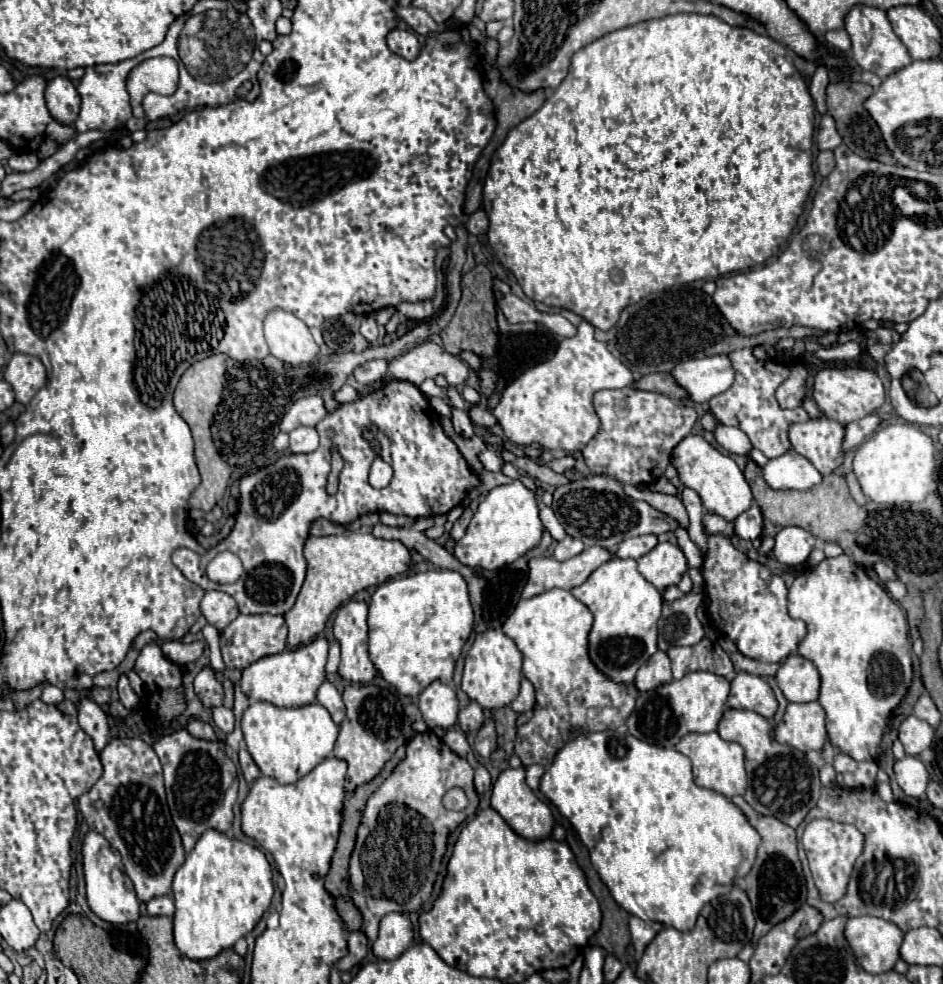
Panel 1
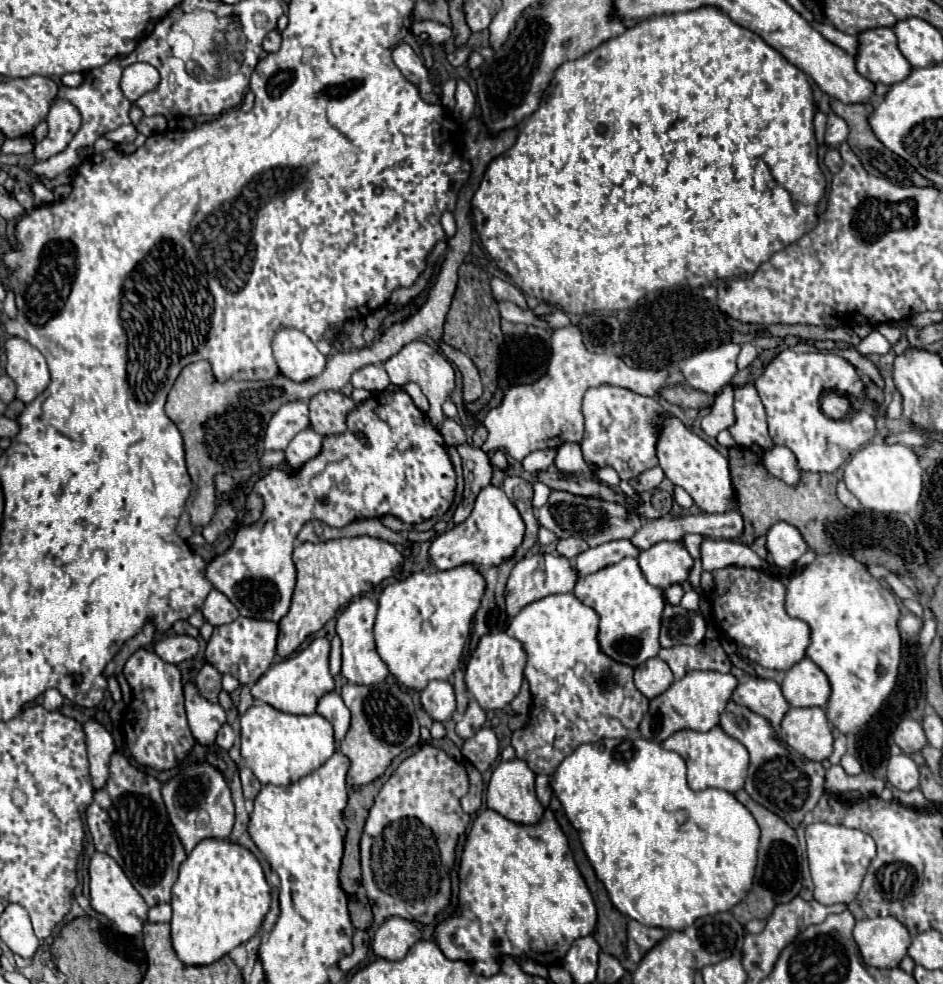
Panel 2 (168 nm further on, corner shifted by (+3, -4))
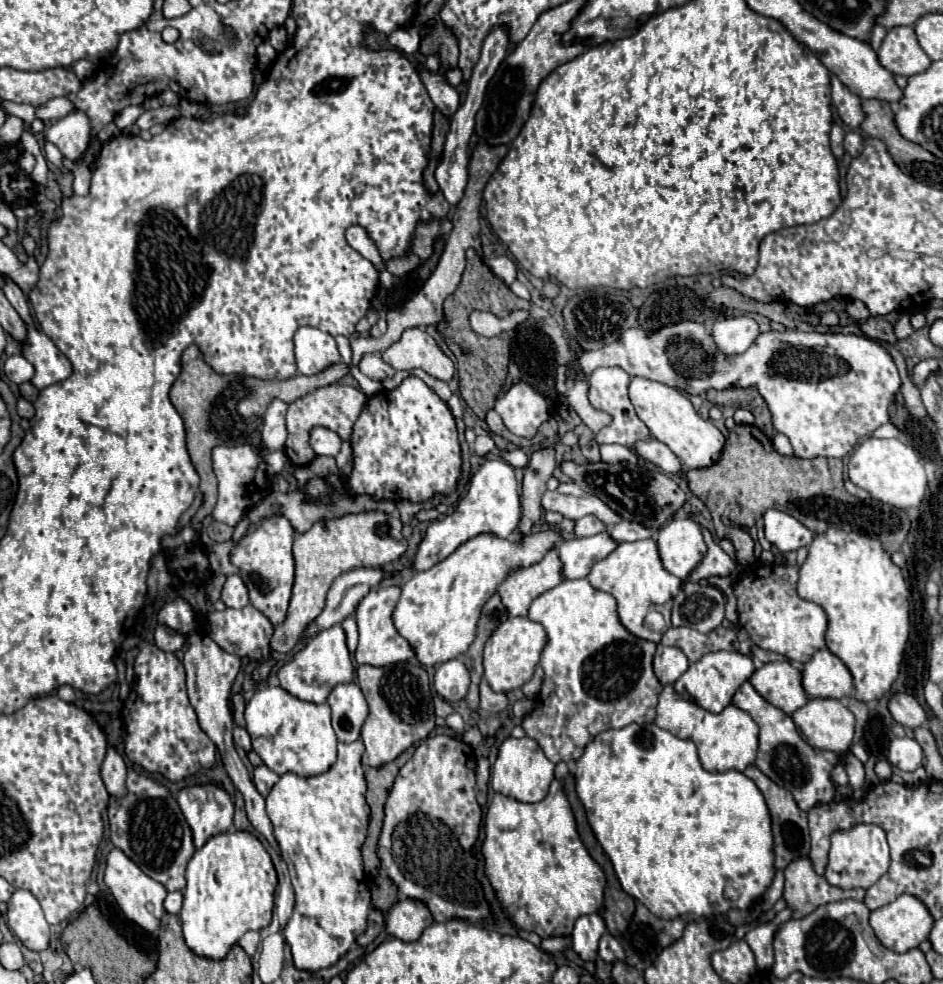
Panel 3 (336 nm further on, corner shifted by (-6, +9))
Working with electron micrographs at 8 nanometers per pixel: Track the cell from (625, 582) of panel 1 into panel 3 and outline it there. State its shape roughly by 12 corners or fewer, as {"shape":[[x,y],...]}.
{"shape":[[653,539],[619,543],[587,579],[617,599],[633,635],[659,643],[649,611],[671,625],[681,579]]}

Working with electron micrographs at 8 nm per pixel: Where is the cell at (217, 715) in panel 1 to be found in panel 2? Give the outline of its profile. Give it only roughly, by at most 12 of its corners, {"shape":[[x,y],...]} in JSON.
{"shape":[[222,724],[216,744],[230,750],[238,742],[238,734],[230,724]]}

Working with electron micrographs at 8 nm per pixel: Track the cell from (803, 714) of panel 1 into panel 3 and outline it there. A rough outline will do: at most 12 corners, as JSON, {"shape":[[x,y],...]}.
{"shape":[[809,699],[791,717],[811,747],[849,751],[855,717],[841,701]]}

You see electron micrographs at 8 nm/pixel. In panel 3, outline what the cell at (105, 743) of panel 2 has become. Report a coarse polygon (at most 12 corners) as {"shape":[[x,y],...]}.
{"shape":[[113,747],[101,765],[111,797],[127,795],[127,767]]}

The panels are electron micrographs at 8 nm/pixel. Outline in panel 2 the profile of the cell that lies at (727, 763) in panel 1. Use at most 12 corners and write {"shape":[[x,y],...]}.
{"shape":[[720,726],[680,730],[662,746],[692,790],[744,786],[748,752]]}

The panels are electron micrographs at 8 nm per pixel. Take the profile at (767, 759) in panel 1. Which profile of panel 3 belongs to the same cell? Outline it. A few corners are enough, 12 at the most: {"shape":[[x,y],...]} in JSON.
{"shape":[[749,681],[733,705],[759,725],[757,767],[799,809],[833,801],[841,755],[805,743]]}

